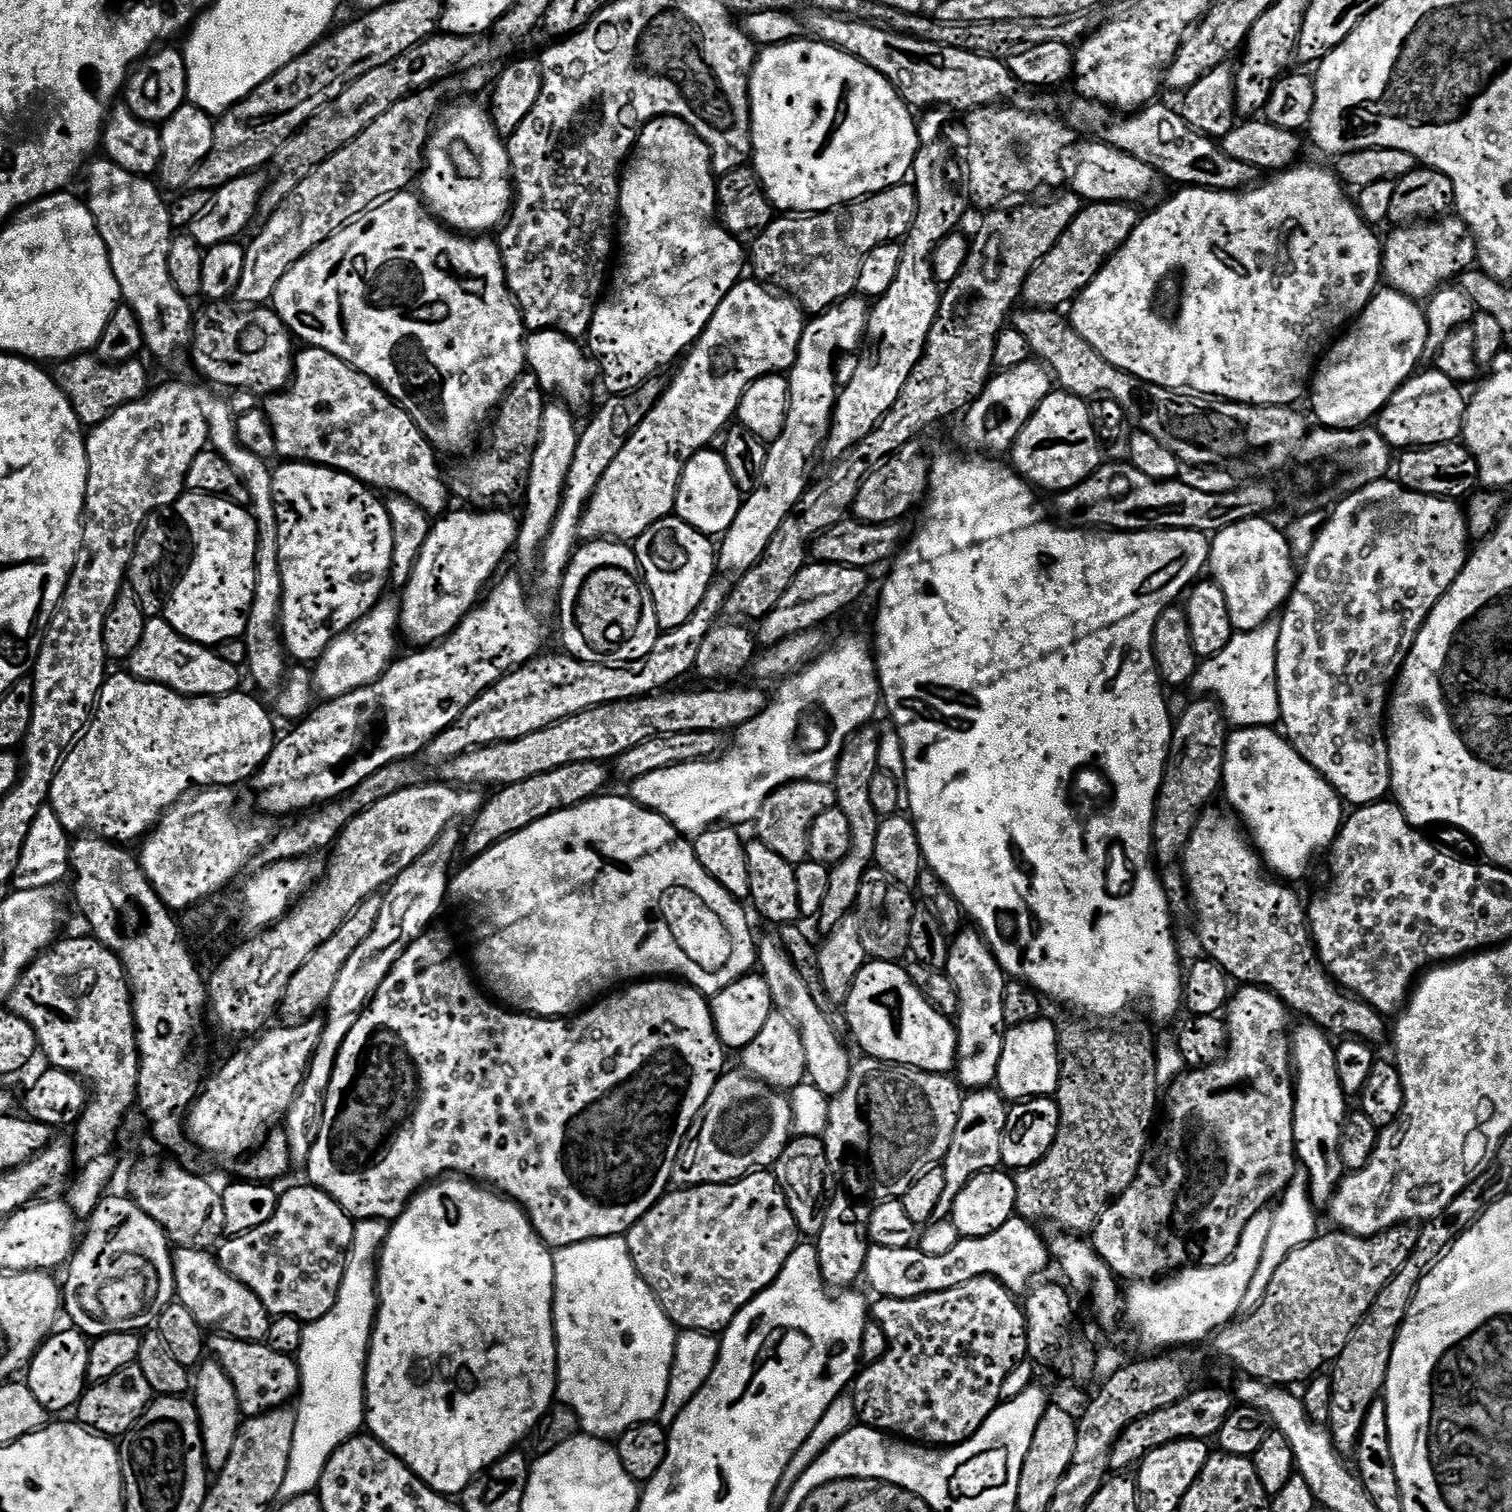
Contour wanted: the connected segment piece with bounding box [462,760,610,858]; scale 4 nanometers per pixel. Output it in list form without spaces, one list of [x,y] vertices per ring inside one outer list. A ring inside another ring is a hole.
[[[574,762],[570,766],[558,766],[558,770],[546,770],[546,774],[534,774],[534,778],[526,778],[522,782],[505,784],[492,797],[483,801],[483,807],[471,821],[472,829],[467,830],[462,844],[465,857],[481,856],[490,846],[502,842],[510,834],[518,834],[518,830],[526,830],[534,822],[546,818],[555,812],[585,804],[594,800],[605,791],[610,780],[610,768],[607,763]]]

